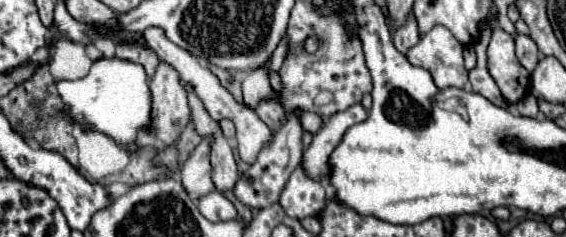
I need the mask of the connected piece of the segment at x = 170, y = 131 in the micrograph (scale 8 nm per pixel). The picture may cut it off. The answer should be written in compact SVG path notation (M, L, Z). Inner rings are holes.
M165 61L159 63L151 79L151 95L153 95L151 133L159 137L165 145L169 145L181 135L191 117L187 105L187 91L181 85L181 77L177 75L175 67L171 67Z

